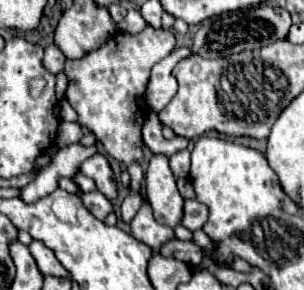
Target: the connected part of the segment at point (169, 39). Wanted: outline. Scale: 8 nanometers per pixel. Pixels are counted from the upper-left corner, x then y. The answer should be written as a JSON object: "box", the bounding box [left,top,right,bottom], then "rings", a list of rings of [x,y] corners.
{"box":[64,26,174,164],"rings":[[[146,26],[138,34],[118,34],[98,50],[80,60],[66,60],[64,74],[68,76],[66,100],[78,114],[80,126],[92,130],[106,152],[122,164],[142,160],[142,134],[144,116],[148,114],[144,90],[150,78],[150,68],[174,50],[174,34],[170,30],[156,30]]]}

